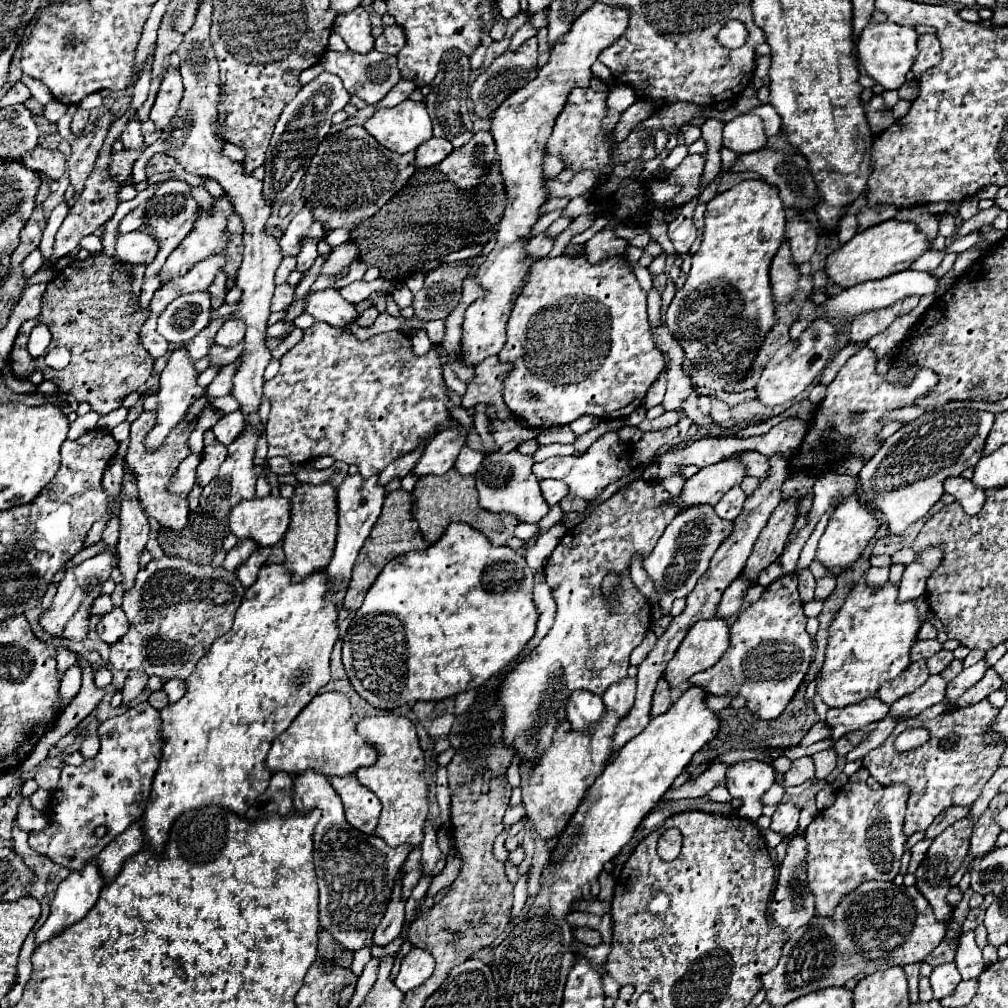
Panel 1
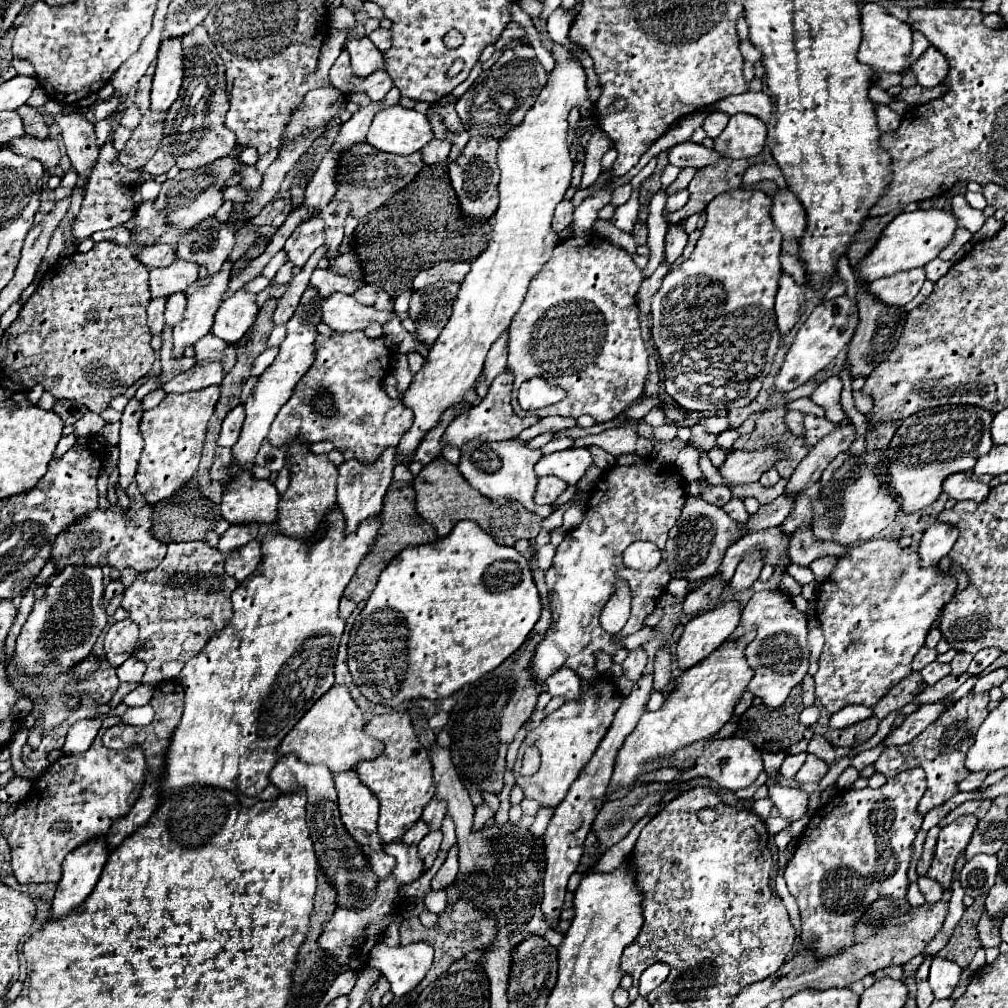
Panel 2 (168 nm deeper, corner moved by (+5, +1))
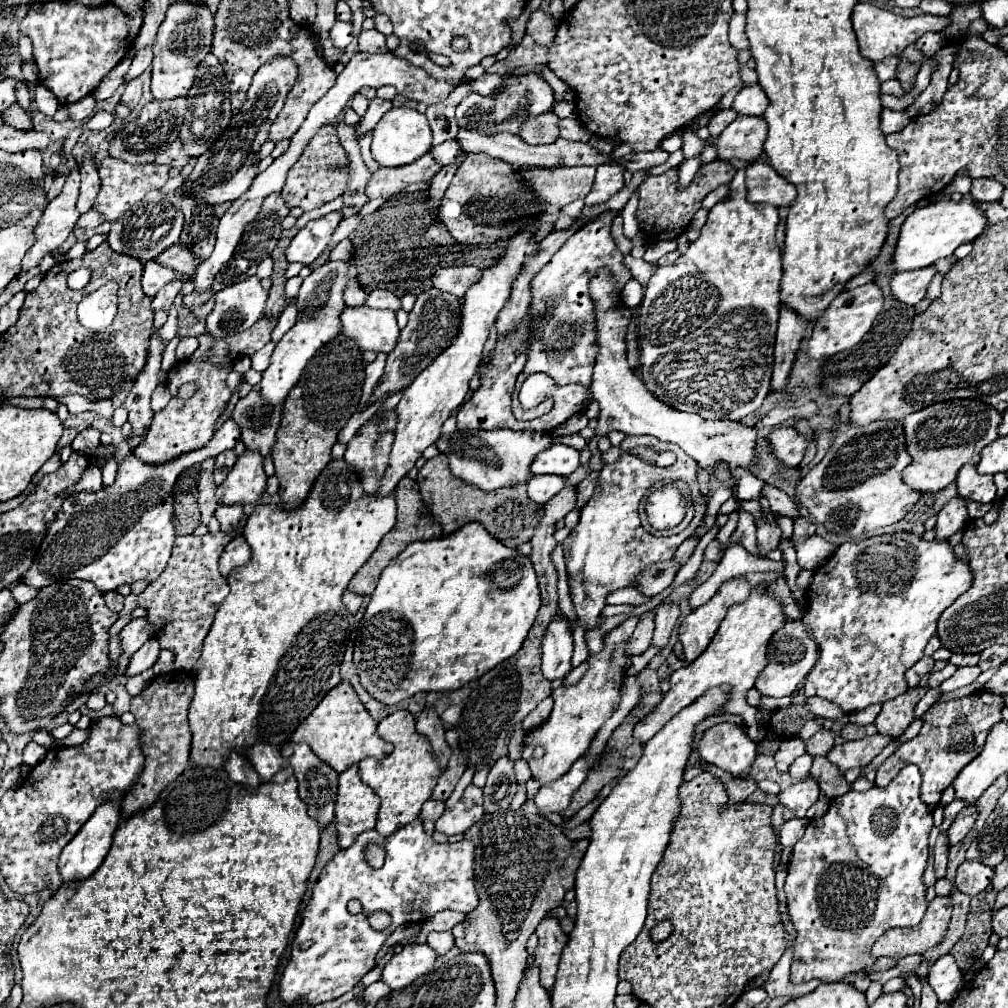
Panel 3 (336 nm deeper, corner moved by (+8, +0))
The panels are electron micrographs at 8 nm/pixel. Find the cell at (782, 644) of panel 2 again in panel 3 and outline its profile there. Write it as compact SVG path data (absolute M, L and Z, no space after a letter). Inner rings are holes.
M788 620L786 626L772 636L768 644L768 656L770 656L770 662L760 672L754 688L764 696L782 698L782 696L792 696L800 688L800 684L806 680L808 672L818 660L818 646L814 640L810 640L800 620Z

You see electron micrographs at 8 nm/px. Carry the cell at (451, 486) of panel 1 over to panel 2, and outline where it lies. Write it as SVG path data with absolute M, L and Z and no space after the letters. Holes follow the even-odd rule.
M433 461L421 469L421 473L413 481L415 489L415 505L417 513L435 527L439 537L449 535L449 531L455 527L455 523L469 519L475 521L487 535L491 535L501 545L513 545L517 539L533 539L541 531L539 521L541 517L527 511L521 503L513 499L487 499L479 491L475 491L465 477L461 477L457 465L451 465L449 461Z

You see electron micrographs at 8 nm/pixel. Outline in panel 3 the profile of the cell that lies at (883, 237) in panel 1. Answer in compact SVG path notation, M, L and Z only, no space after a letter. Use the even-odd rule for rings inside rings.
M962 198L960 202L940 200L940 202L928 204L924 208L916 208L906 218L906 222L900 230L892 268L896 268L898 272L904 272L904 270L916 270L916 268L930 266L936 260L954 254L954 250L958 246L974 242L978 236L982 236L986 232L986 228L988 228L986 212L972 198Z

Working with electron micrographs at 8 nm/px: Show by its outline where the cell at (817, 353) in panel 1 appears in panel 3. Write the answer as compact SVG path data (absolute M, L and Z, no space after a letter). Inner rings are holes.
M874 282L858 286L854 290L846 290L840 296L836 296L830 308L826 310L826 314L822 314L820 320L814 324L814 332L808 342L810 346L808 356L822 360L826 356L832 356L832 354L838 354L838 352L844 352L856 346L862 340L862 336L872 328L872 322L880 314L882 306L884 306L884 294Z

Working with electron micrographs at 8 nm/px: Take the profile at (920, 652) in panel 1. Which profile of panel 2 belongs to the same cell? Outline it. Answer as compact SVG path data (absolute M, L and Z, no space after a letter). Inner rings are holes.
M921 647L919 653L913 657L913 671L921 671L927 663L937 659L937 651L929 649L929 647Z

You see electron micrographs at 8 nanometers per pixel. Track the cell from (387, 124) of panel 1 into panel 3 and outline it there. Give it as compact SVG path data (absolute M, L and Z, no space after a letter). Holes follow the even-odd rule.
M392 108L384 114L382 122L374 128L374 140L372 140L372 156L380 166L386 168L398 168L406 166L420 156L424 156L432 148L432 132L428 126L428 120L418 110L410 108Z

